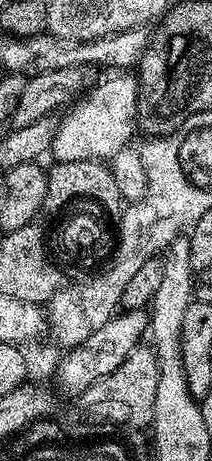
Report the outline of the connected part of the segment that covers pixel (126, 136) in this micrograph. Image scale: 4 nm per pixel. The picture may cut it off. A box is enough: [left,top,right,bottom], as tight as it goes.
[50,74,138,162]

